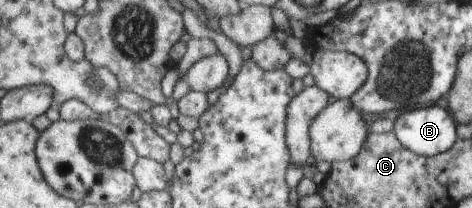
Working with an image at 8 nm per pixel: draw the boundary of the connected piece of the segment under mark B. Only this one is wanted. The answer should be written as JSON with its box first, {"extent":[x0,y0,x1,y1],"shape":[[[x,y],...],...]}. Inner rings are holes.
{"extent":[393,104,456,157],"shape":[[[440,104],[406,110],[394,119],[393,133],[408,150],[431,157],[452,148],[456,124]]]}

